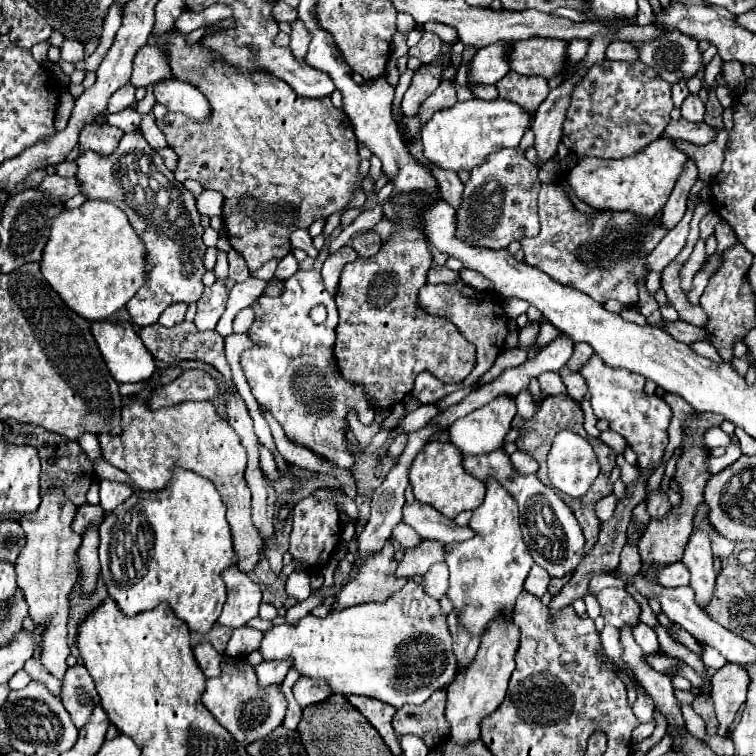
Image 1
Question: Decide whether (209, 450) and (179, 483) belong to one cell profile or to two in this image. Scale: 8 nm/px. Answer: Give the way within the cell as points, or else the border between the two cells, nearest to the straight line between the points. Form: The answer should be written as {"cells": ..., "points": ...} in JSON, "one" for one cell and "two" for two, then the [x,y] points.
{"cells":"two","points":[[141,491],[154,491],[165,488],[170,481],[172,470],[185,468],[213,482],[221,497]]}

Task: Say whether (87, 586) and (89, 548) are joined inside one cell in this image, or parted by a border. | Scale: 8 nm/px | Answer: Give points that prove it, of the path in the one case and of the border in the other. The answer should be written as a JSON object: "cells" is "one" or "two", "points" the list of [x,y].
{"cells":"one","points":[[89,567]]}

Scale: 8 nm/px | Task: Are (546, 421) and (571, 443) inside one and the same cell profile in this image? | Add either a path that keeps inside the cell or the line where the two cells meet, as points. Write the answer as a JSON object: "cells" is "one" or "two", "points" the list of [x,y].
{"cells":"two","points":[[548,483],[547,457],[556,434],[562,430],[571,430],[579,435],[584,435]]}

